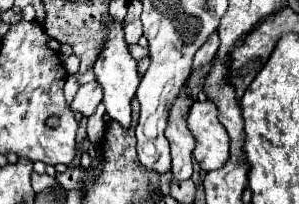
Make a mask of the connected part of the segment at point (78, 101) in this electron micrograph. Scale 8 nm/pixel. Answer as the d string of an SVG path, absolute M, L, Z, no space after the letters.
M93 80L93 82L89 82L89 84L83 84L83 86L77 90L77 94L75 94L73 102L71 102L71 110L73 110L73 112L81 112L85 118L89 118L89 116L95 112L97 104L101 102L101 98L103 98L103 90L101 90L99 84Z

